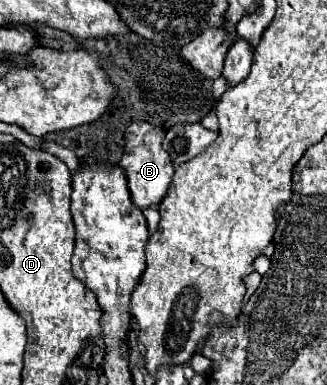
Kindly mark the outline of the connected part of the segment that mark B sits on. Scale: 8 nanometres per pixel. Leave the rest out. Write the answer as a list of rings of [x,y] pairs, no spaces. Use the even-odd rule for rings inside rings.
[[[134,122],[126,128],[126,134],[124,134],[126,144],[124,144],[124,154],[118,162],[118,166],[124,170],[126,180],[128,180],[130,198],[140,210],[160,204],[162,198],[166,196],[168,186],[174,176],[174,166],[172,166],[166,150],[162,148],[162,138],[164,138],[164,130],[156,128],[148,122]]]

